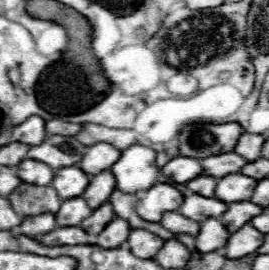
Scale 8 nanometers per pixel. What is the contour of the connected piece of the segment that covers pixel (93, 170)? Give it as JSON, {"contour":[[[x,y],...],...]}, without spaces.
{"contour":[[[99,142],[99,144],[93,144],[87,148],[87,154],[79,162],[79,168],[85,174],[95,176],[97,172],[109,170],[119,160],[119,156],[121,156],[121,152],[115,146],[111,146],[107,142]]]}

